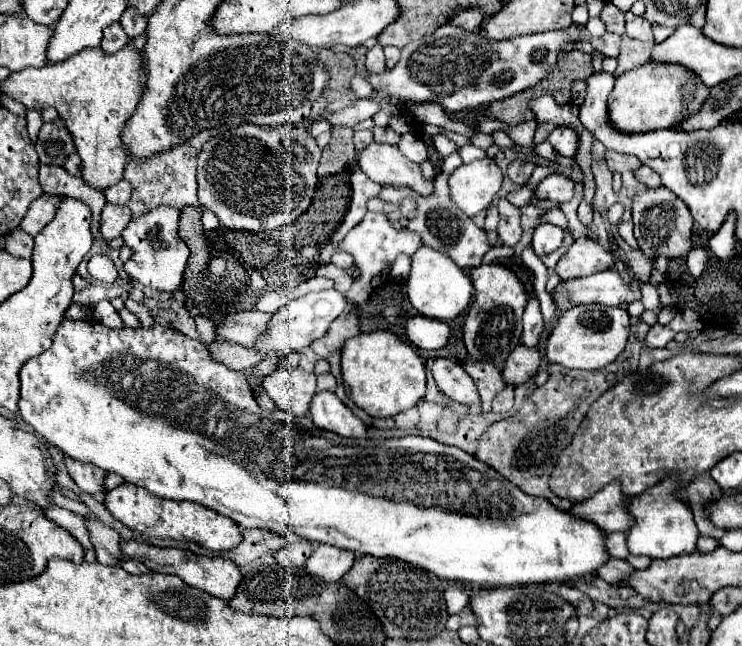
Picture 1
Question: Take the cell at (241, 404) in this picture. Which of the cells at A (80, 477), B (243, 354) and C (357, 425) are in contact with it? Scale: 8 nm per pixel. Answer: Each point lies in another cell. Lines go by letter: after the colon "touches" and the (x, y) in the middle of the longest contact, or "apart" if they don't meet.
A: touches (87, 463)
B: touches (222, 363)
C: touches (333, 431)

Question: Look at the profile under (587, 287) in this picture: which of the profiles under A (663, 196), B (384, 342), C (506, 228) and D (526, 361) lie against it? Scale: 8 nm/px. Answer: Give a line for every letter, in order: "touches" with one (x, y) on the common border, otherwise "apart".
A: apart
B: apart
C: apart
D: apart

